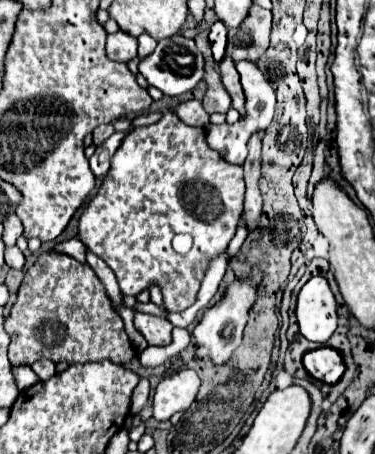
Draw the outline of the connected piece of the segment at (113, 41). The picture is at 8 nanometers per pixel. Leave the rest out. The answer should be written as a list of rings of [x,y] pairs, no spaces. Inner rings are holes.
[[[118,30],[114,34],[108,34],[108,42],[106,42],[106,54],[112,56],[112,60],[118,62],[128,62],[136,56],[136,38],[132,38],[130,34]]]

